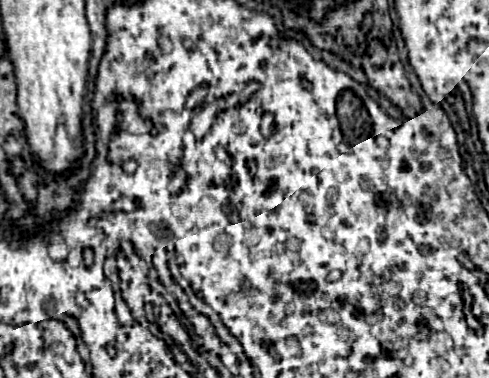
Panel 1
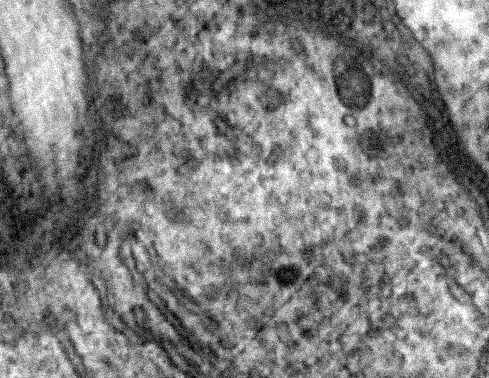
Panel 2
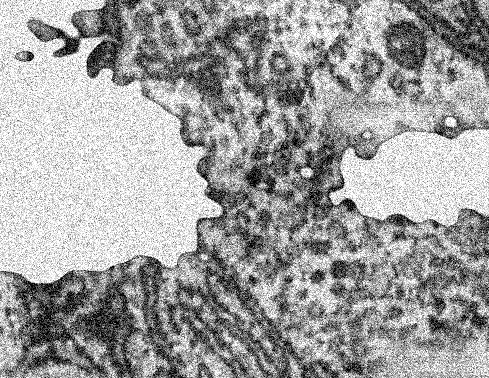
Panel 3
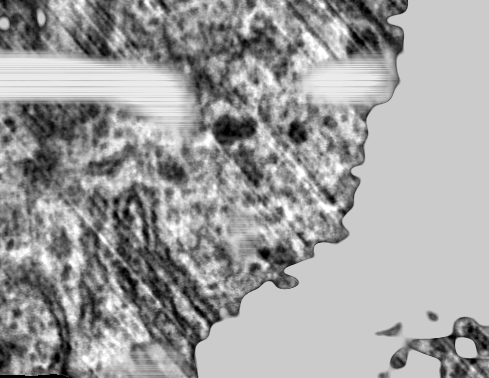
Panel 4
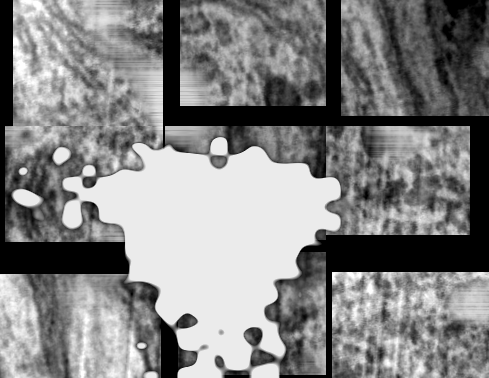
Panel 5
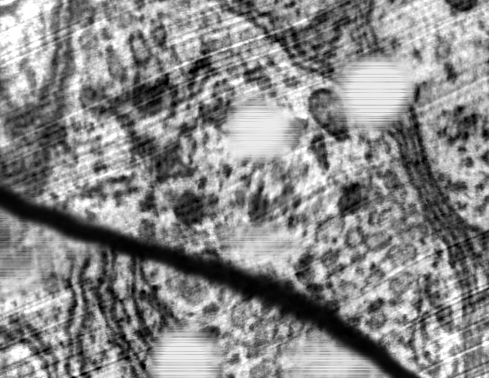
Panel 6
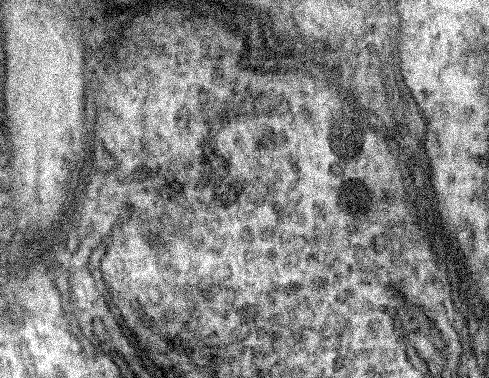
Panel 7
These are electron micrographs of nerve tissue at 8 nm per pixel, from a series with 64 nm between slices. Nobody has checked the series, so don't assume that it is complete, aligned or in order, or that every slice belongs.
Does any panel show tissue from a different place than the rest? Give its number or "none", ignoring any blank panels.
none

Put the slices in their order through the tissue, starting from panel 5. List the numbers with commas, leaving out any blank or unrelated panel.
5, 7, 2, 1, 4, 6, 3

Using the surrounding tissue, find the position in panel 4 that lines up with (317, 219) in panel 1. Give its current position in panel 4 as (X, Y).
(297, 189)

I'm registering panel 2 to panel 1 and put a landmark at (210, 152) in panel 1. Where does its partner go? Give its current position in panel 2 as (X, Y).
(211, 126)

